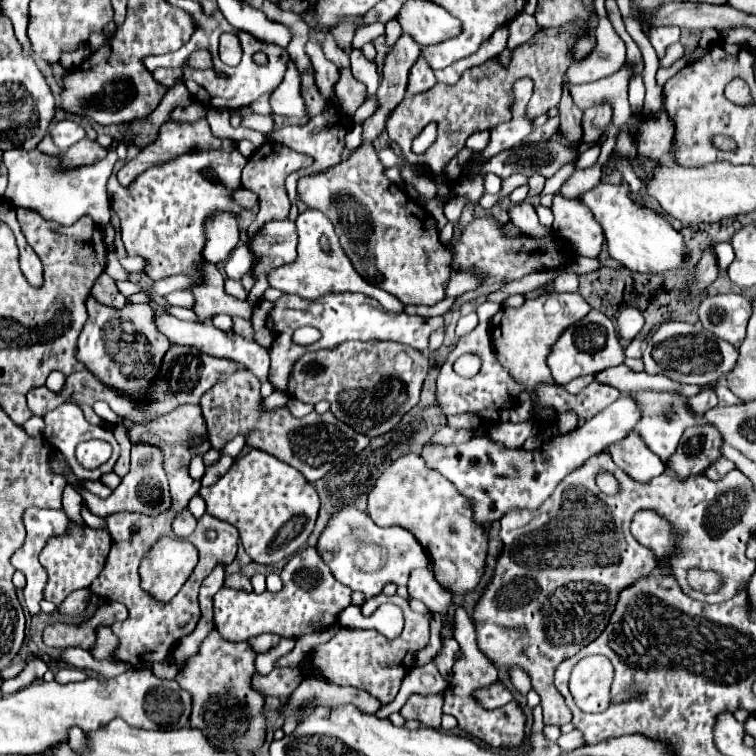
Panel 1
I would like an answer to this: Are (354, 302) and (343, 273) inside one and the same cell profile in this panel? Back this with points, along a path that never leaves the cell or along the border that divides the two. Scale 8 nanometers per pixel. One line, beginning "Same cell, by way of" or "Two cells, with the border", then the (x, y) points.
Two cells, with the border (311, 300), (319, 299), (324, 295), (329, 295), (331, 292), (363, 293), (368, 297), (376, 299), (386, 311), (393, 312)

